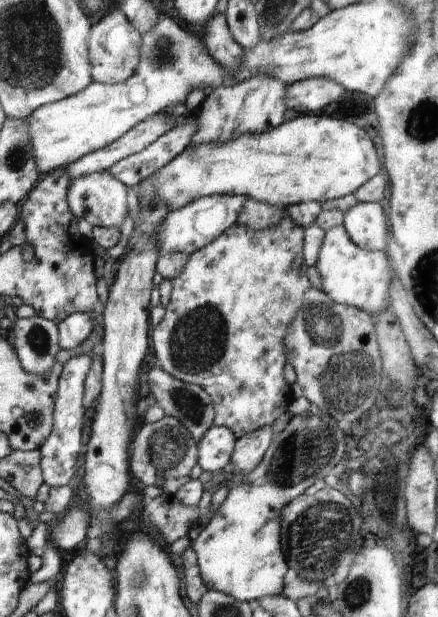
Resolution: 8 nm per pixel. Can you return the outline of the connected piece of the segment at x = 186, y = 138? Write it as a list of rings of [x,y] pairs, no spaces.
[[[196,117],[186,118],[186,122],[175,125],[142,152],[113,164],[109,168],[110,172],[126,186],[136,188],[145,178],[152,176],[190,146],[190,140],[198,130]]]

